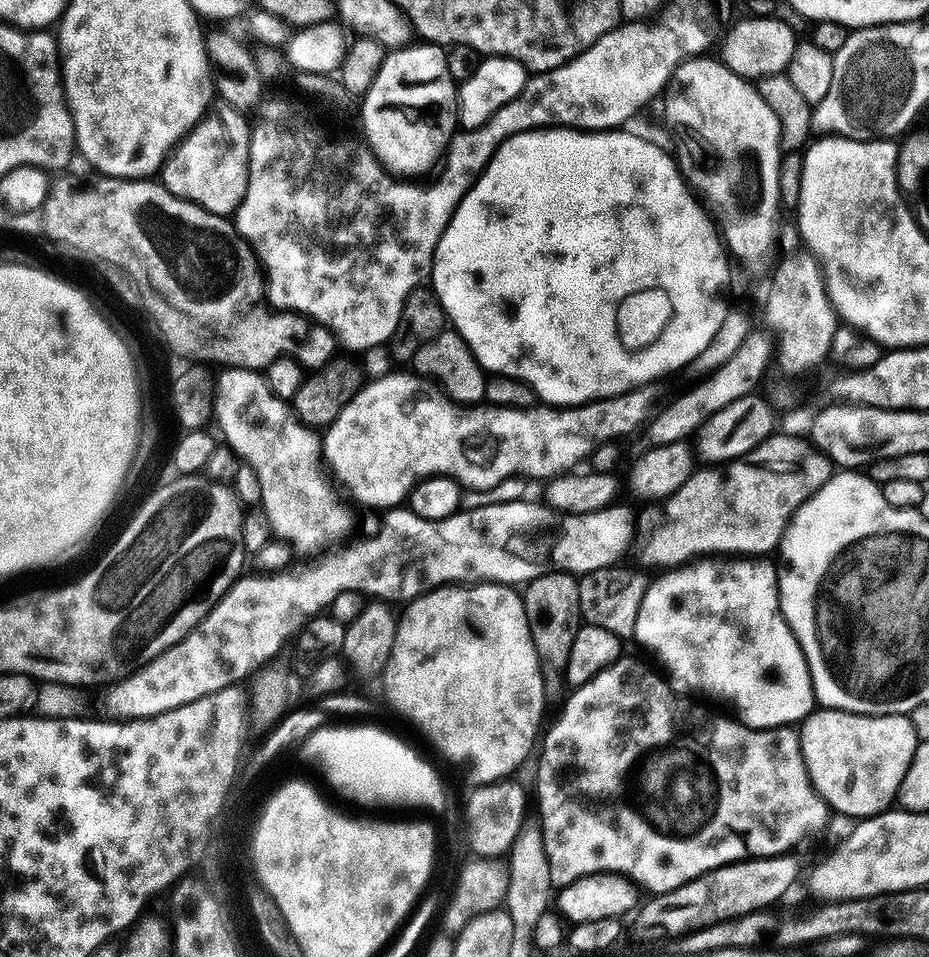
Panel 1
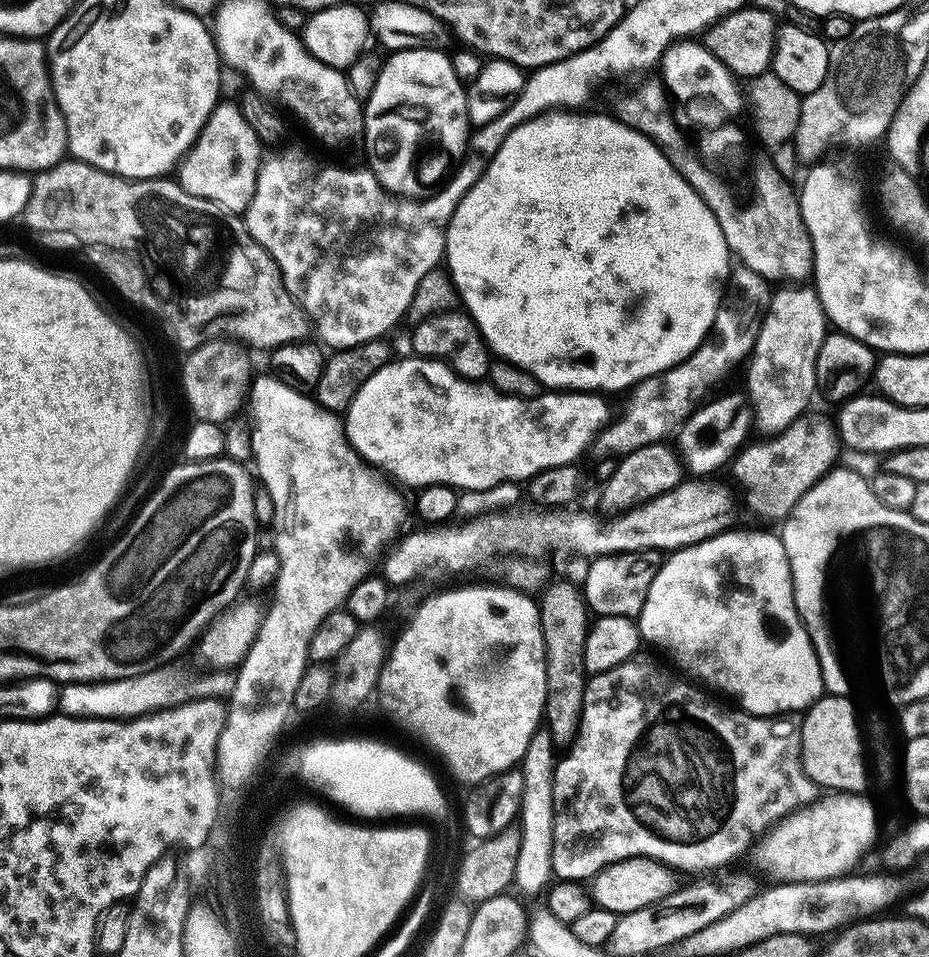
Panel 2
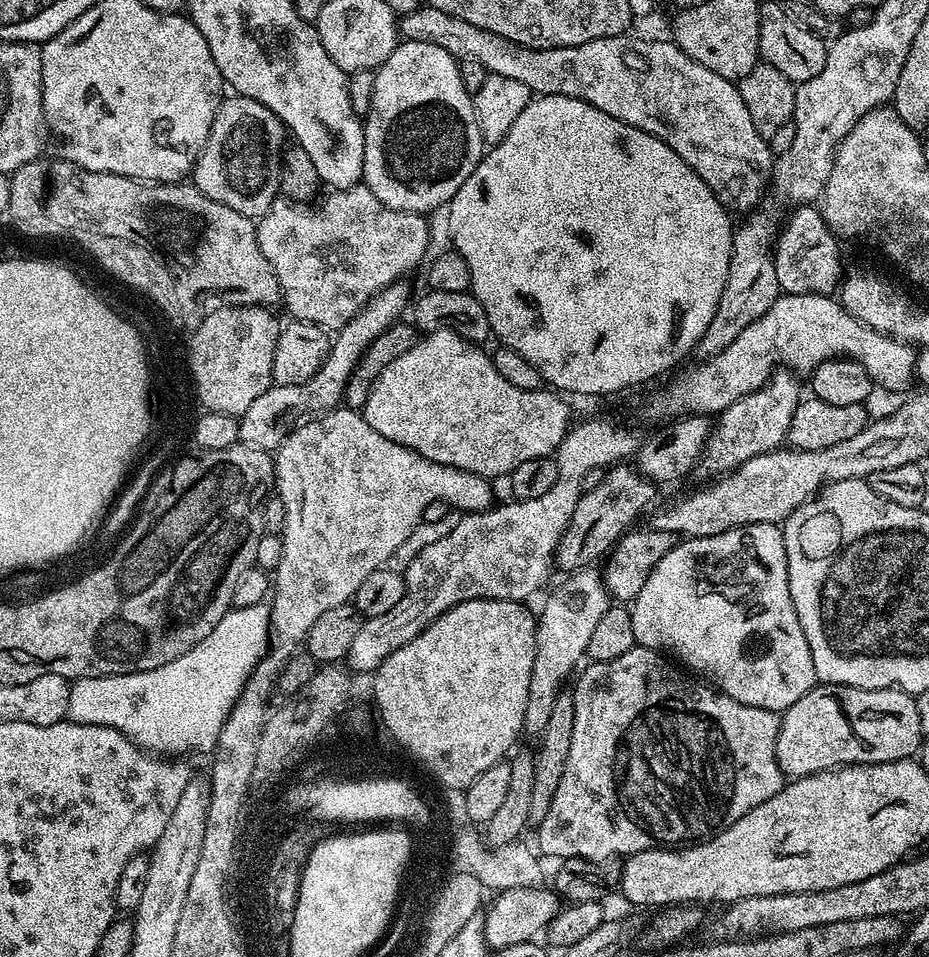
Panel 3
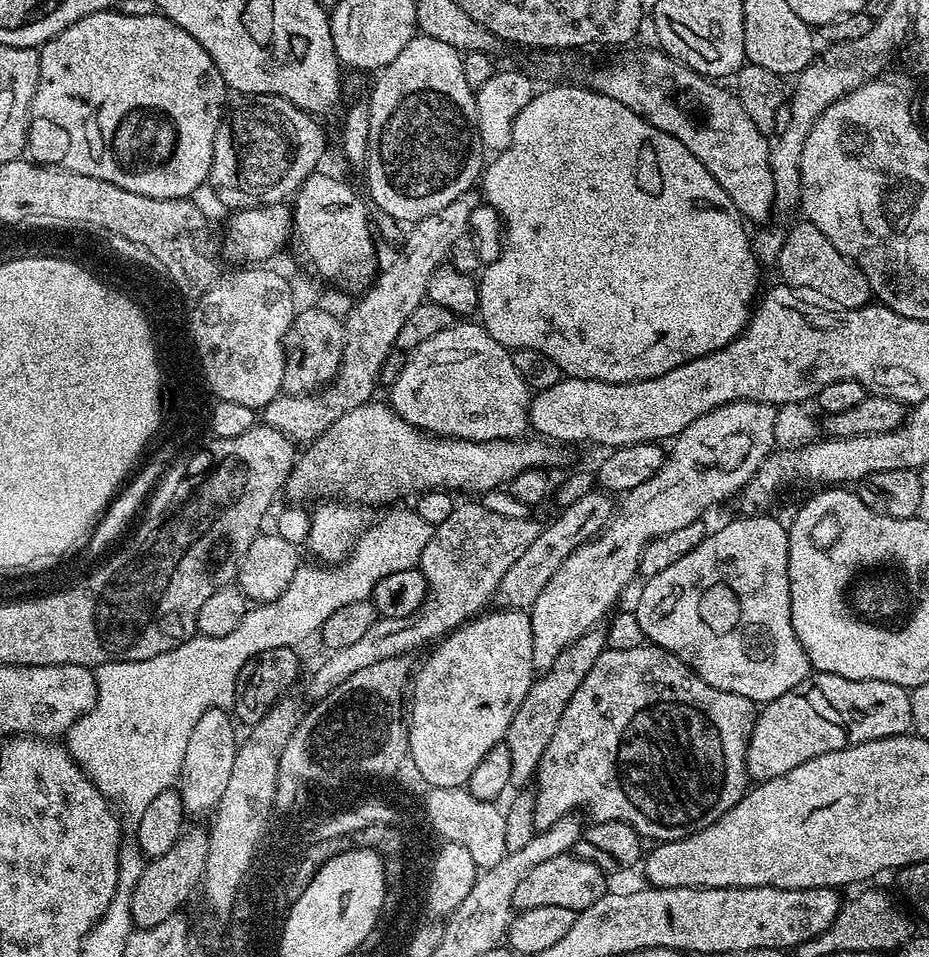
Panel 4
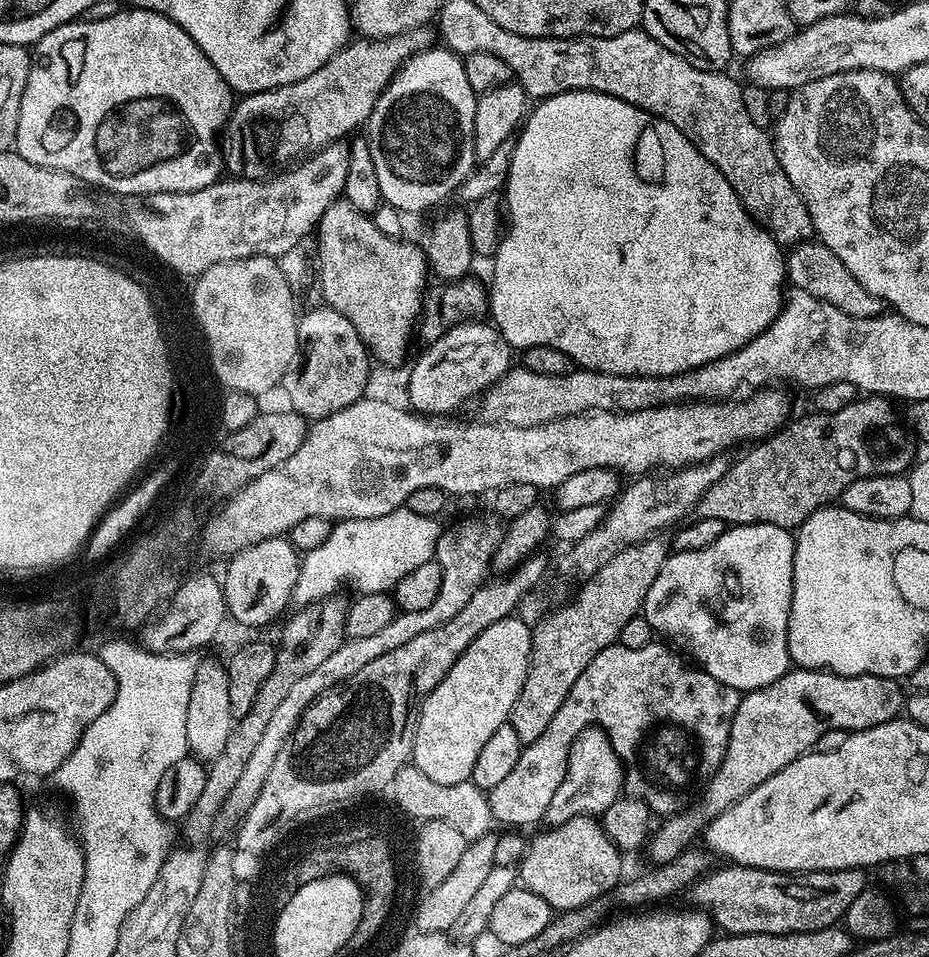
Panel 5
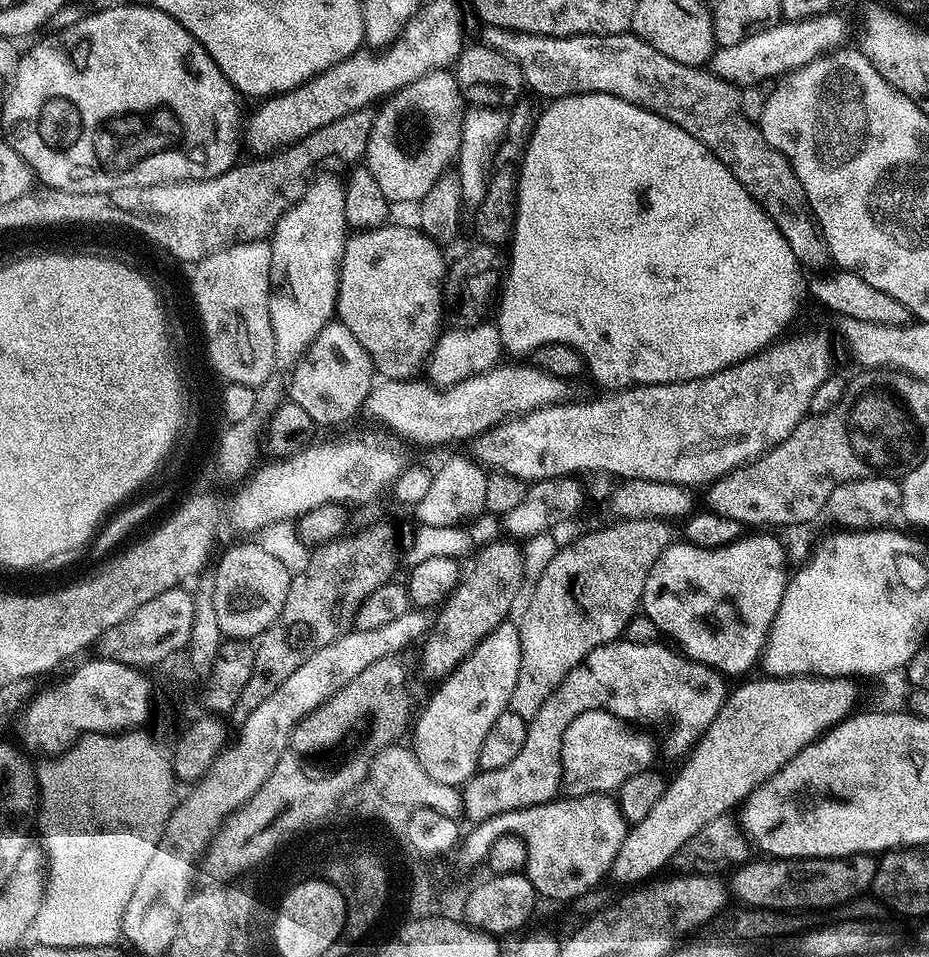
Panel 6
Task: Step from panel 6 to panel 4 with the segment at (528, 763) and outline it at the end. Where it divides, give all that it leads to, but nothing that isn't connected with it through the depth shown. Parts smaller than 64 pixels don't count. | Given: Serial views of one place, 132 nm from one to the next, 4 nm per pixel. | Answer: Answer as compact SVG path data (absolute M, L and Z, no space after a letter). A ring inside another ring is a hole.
M645 642L634 646L634 650L614 650L605 647L604 653L590 666L590 674L582 678L582 686L574 690L574 698L562 710L562 718L558 718L558 730L554 730L554 738L550 738L550 746L540 758L540 764L536 767L534 775L534 785L536 793L534 799L534 822L537 833L546 831L558 822L562 817L569 815L573 811L572 807L585 808L592 815L593 821L605 820L606 822L626 822L634 826L634 830L645 841L663 842L665 840L681 840L690 834L694 834L699 828L710 826L726 810L730 810L742 799L744 793L750 787L750 777L748 767L744 765L746 750L748 749L748 739L752 733L752 722L756 719L757 709L753 701L747 700L742 694L730 694L726 690L718 690L710 686L702 677L693 672L688 665L674 654L670 654L658 645Z

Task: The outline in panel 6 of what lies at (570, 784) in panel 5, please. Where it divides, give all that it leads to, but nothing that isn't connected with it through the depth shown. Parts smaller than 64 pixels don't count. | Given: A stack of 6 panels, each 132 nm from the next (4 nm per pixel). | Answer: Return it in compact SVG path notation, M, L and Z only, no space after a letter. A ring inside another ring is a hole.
M598 710L586 711L570 722L562 738L562 786L569 796L584 796L587 793L615 793L630 778L642 770L653 767L652 759L656 756L656 744L644 732L635 732L633 725L626 720L619 720L614 714Z

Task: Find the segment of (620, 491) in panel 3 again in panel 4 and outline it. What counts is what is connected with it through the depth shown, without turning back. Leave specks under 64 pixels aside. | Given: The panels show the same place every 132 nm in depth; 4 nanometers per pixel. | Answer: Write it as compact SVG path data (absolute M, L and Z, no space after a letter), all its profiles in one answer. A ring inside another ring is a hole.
M603 490L590 491L582 498L571 501L561 511L564 513L557 520L548 525L545 523L541 527L538 538L534 538L534 542L526 546L522 558L518 558L518 562L514 562L510 570L506 570L506 574L502 576L502 582L498 582L496 587L495 607L500 610L531 609L538 594L542 594L546 582L554 578L558 566L562 566L562 562L566 562L566 558L570 558L570 554L578 550L578 546L582 546L587 540L593 540L607 526L613 511L613 497Z

